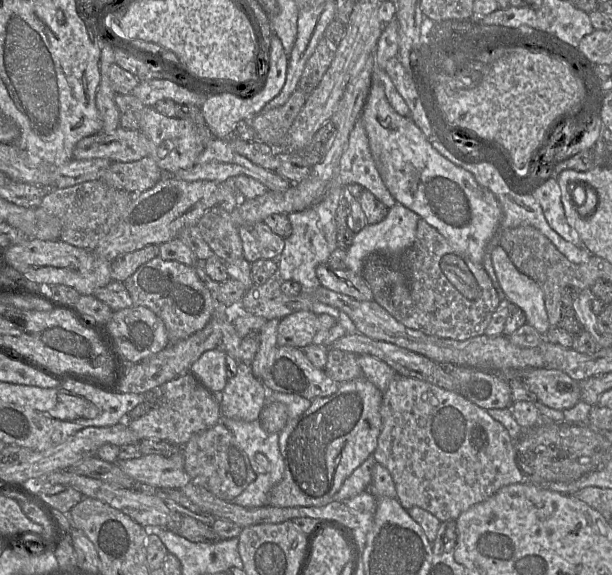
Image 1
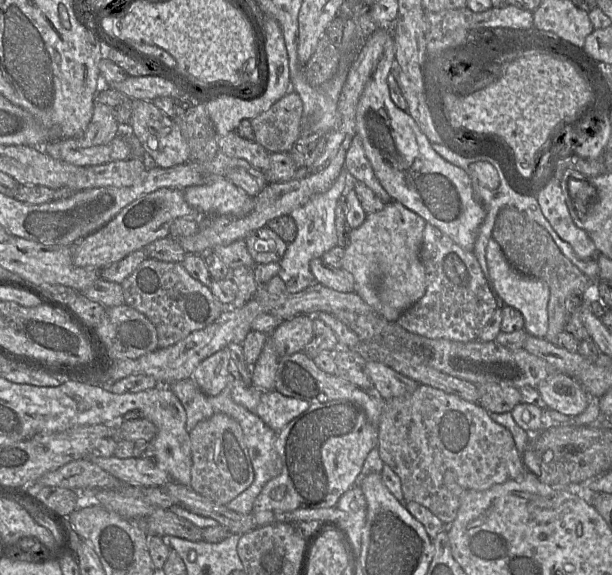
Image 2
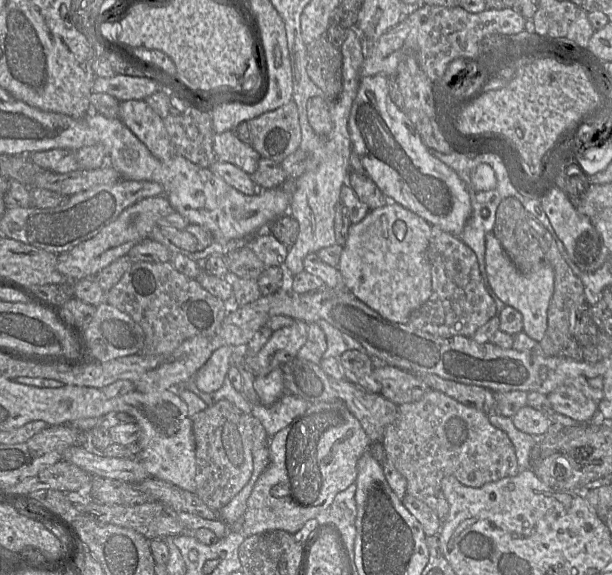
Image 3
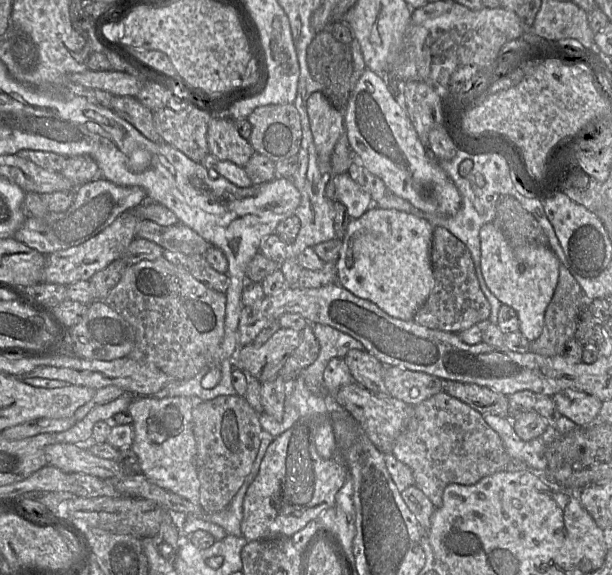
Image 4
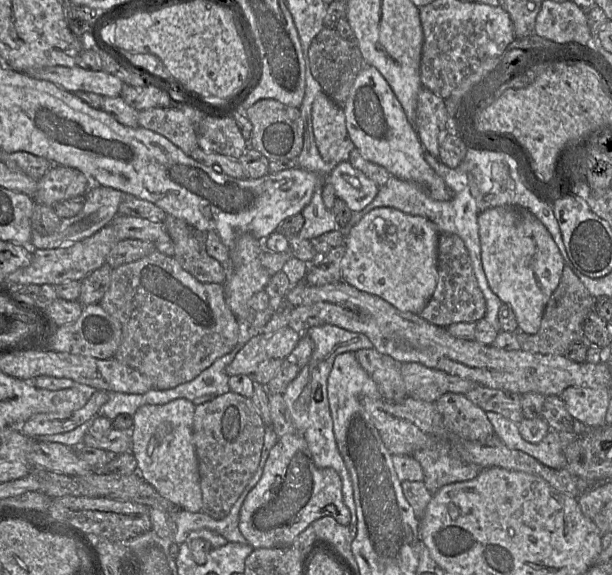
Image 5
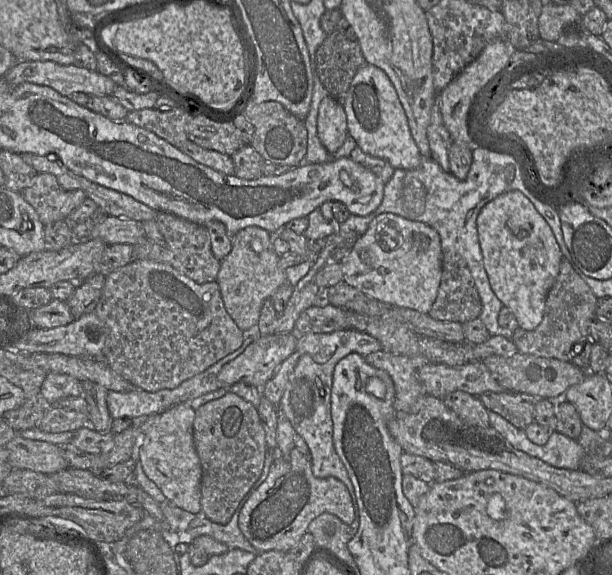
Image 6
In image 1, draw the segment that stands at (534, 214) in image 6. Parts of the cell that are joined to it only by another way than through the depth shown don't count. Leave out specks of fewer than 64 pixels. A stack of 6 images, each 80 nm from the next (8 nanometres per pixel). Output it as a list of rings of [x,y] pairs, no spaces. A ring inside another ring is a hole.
[[[500,245],[492,250],[491,258],[498,283],[506,299],[524,311],[526,323],[545,335],[550,328],[550,323],[541,287],[518,271]]]

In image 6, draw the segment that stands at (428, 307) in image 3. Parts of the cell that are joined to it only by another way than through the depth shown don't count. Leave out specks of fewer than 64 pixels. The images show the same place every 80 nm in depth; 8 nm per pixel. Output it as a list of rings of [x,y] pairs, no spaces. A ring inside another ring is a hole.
[[[442,252],[442,275],[435,302],[428,315],[442,322],[464,323],[478,318],[482,302],[465,260],[457,253]]]

